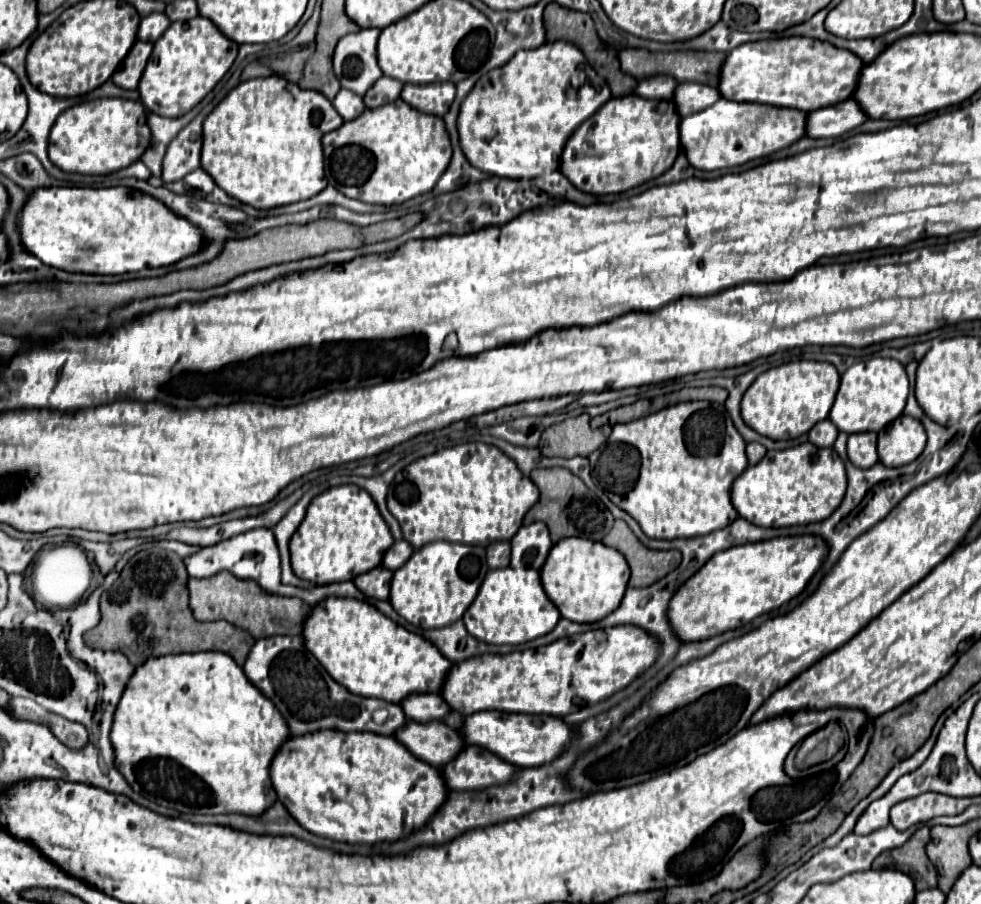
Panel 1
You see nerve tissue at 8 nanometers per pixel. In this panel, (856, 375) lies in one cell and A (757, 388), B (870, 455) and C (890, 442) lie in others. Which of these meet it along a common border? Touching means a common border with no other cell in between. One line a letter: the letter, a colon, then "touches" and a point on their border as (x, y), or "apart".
A: touches (835, 396)
B: touches (862, 432)
C: touches (889, 424)

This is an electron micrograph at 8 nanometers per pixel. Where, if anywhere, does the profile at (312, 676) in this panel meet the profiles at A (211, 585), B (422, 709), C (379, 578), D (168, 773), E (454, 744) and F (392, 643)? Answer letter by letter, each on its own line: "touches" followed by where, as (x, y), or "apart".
A: touches (280, 634)
B: touches (403, 712)
C: apart
D: touches (268, 700)
E: touches (403, 727)
F: touches (338, 681)

